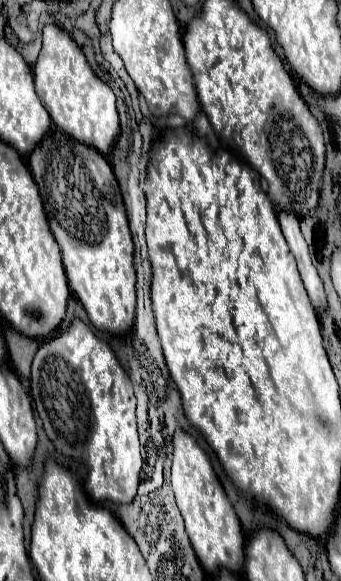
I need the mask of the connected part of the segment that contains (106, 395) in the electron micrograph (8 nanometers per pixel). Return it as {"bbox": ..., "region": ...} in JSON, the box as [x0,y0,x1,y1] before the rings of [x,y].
{"bbox":[31,318,143,504],"region":[[[75,318],[67,330],[39,346],[31,368],[31,394],[37,406],[37,414],[43,420],[43,428],[55,448],[69,458],[83,458],[89,466],[89,474],[85,478],[87,494],[95,502],[109,500],[115,504],[131,504],[137,496],[139,476],[143,468],[135,418],[137,400],[131,378],[119,364],[111,346],[99,340],[83,320]]]}

